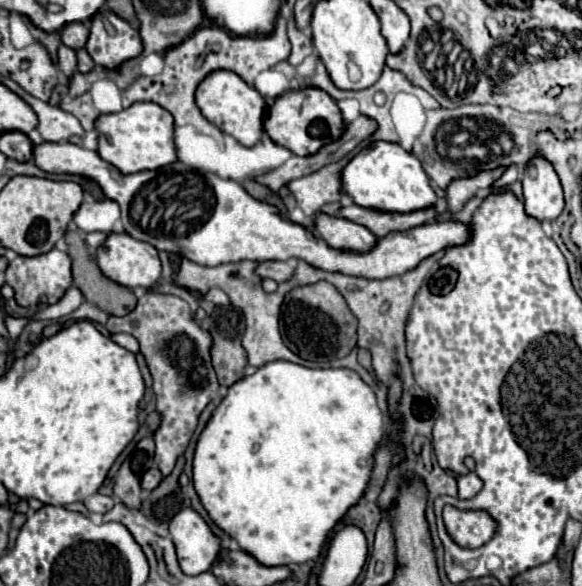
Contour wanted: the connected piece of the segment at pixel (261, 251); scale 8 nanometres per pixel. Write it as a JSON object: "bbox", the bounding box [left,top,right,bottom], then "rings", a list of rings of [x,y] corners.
{"bbox":[35,142,471,278],"rings":[[[43,142],[35,146],[35,164],[49,172],[49,174],[73,174],[73,176],[85,176],[93,182],[97,182],[103,190],[103,194],[117,202],[121,208],[121,220],[125,226],[125,232],[133,236],[135,240],[143,240],[157,250],[167,250],[167,252],[183,252],[185,258],[201,264],[201,266],[219,266],[225,262],[241,262],[241,260],[289,260],[289,258],[299,258],[309,262],[311,266],[317,266],[327,272],[343,272],[349,276],[363,276],[363,278],[389,278],[397,274],[405,274],[407,270],[413,270],[421,260],[437,254],[439,250],[445,250],[449,246],[461,246],[471,240],[471,226],[457,222],[457,220],[447,220],[447,222],[433,222],[433,224],[421,224],[417,228],[411,228],[407,232],[391,232],[389,236],[381,238],[377,246],[371,252],[357,254],[357,252],[341,252],[323,242],[315,232],[309,228],[303,228],[301,224],[293,224],[289,218],[283,218],[275,206],[269,206],[265,202],[259,202],[251,198],[241,184],[233,180],[223,180],[213,172],[205,170],[195,170],[187,164],[175,162],[159,170],[151,172],[137,172],[137,174],[127,174],[123,176],[113,164],[105,162],[97,152],[75,146],[71,142]]]}

